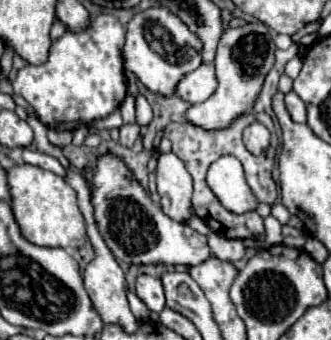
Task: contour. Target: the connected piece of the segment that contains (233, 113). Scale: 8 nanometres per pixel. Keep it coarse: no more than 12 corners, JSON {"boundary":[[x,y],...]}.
{"boundary":[[262,23],[226,29],[214,61],[218,87],[184,111],[222,131],[254,107],[274,67]]}

